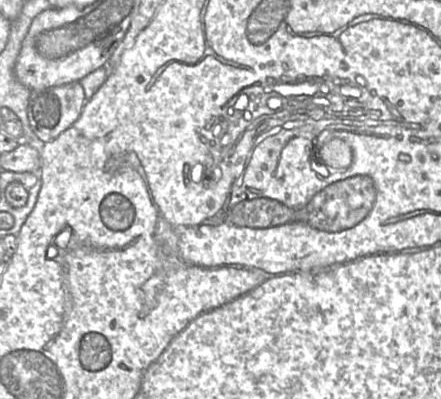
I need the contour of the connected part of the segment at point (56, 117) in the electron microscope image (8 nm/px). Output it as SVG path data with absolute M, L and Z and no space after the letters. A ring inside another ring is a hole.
M79 82L31 90L28 118L39 143L52 141L80 116L87 99Z

